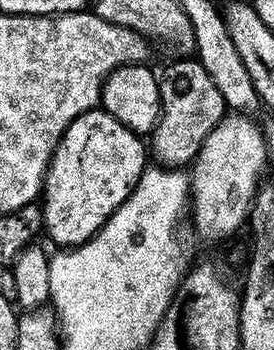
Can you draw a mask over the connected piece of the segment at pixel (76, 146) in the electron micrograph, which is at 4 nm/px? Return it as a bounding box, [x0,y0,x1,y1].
[40,108,148,248]

